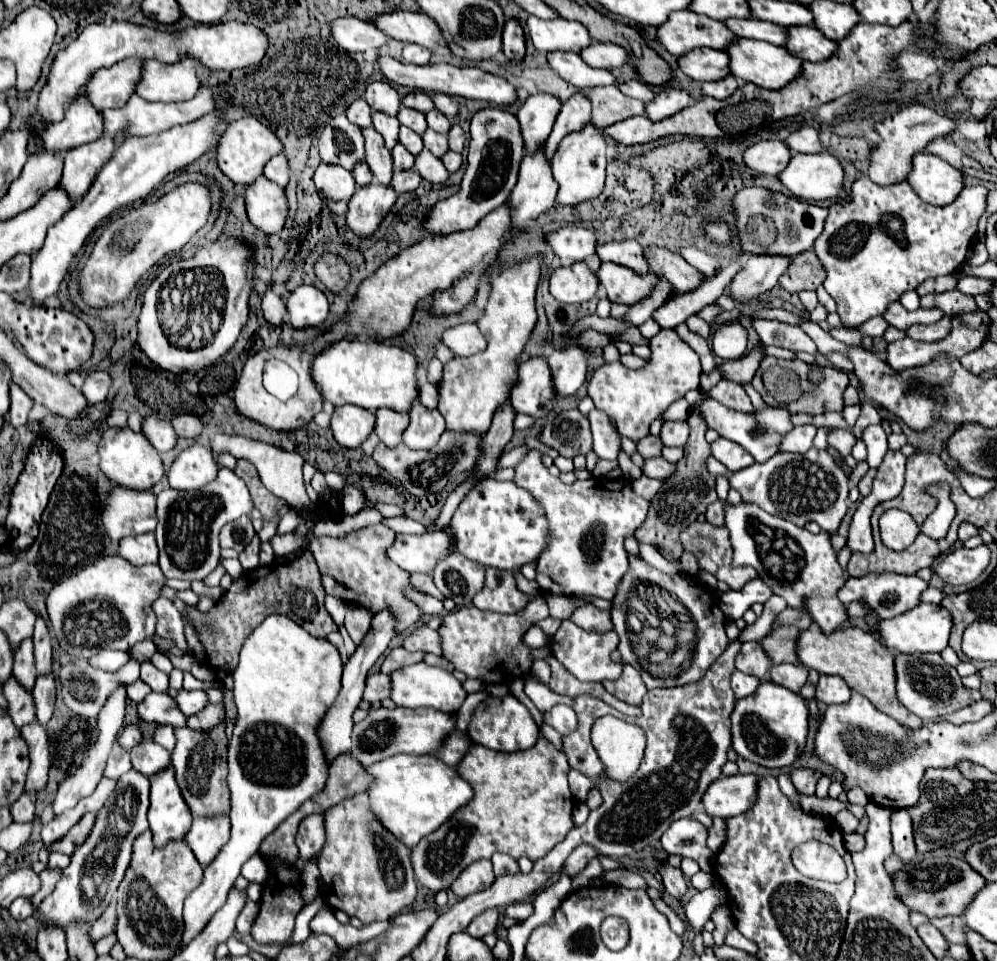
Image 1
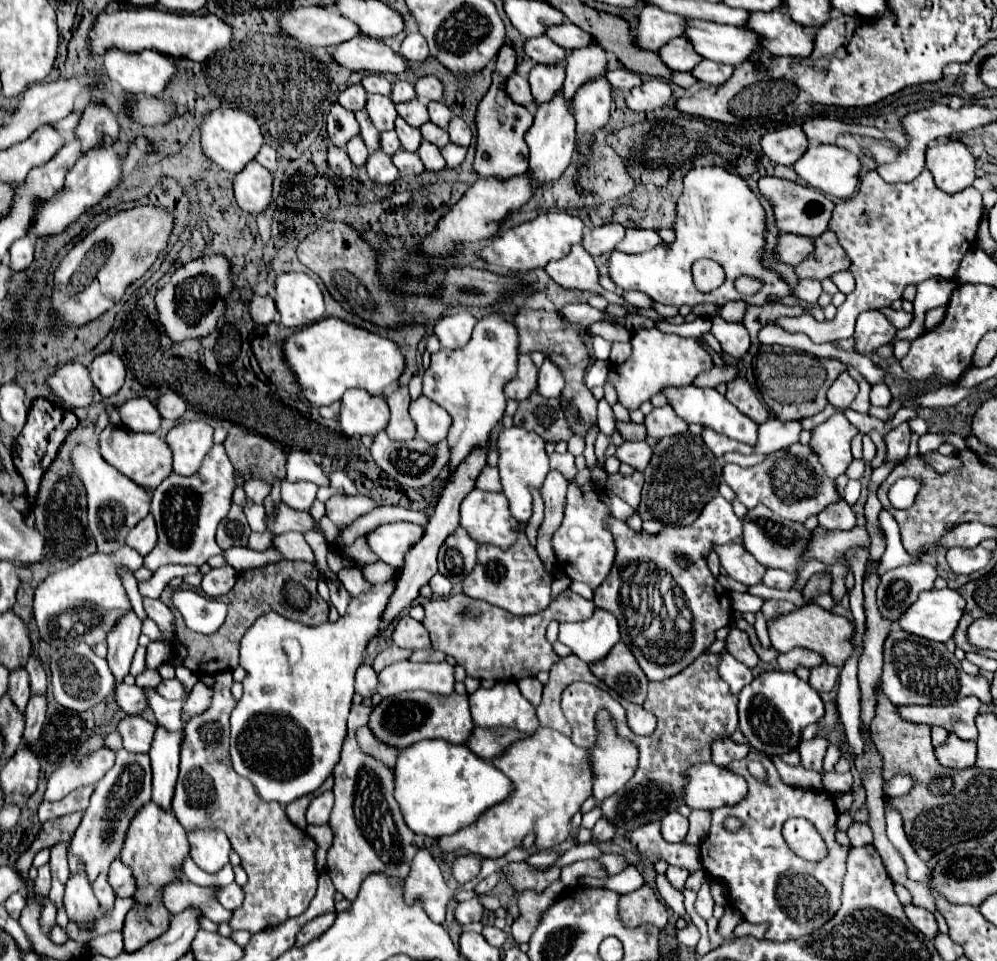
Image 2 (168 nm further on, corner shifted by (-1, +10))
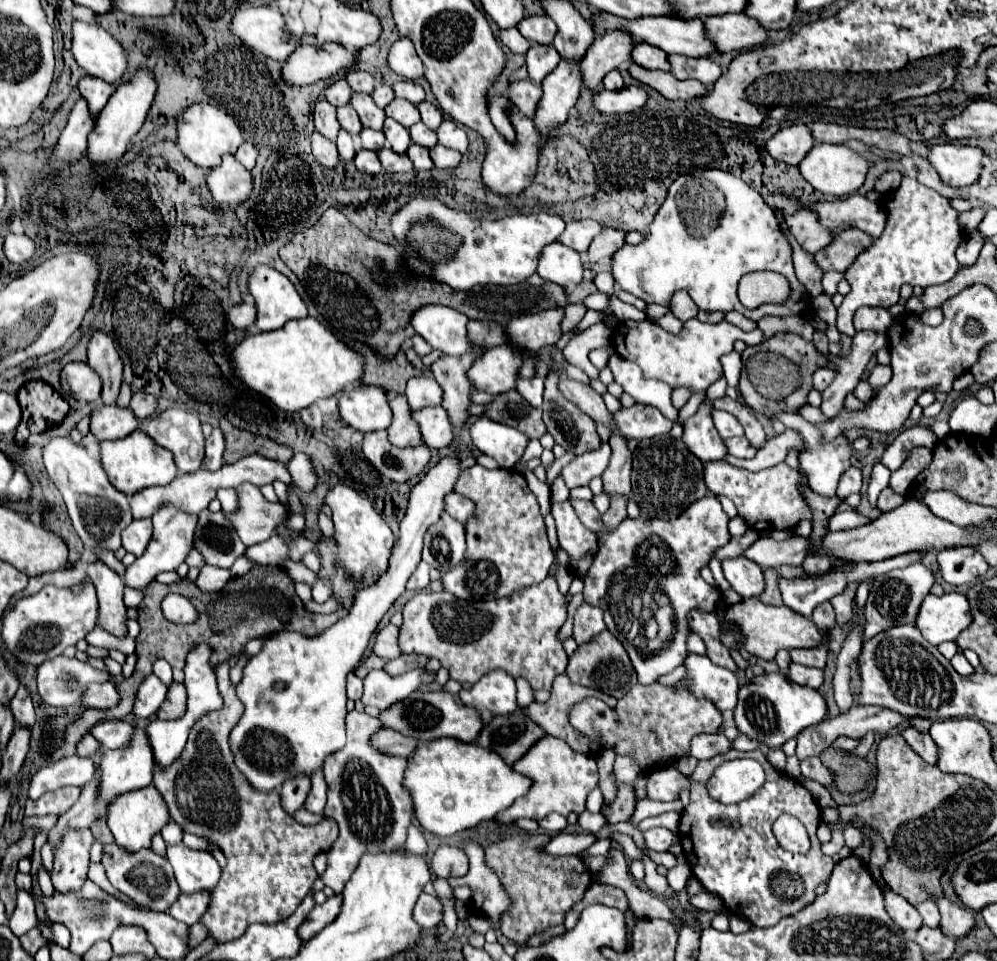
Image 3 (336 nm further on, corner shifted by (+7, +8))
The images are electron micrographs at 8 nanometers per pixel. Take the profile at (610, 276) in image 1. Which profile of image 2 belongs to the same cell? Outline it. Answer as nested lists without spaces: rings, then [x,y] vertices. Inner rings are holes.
[[[693,168],[683,178],[683,194],[677,200],[675,216],[675,242],[659,244],[657,248],[627,256],[623,252],[611,252],[609,276],[611,280],[625,290],[639,290],[651,296],[655,302],[669,306],[695,306],[701,302],[727,304],[731,300],[743,300],[753,306],[771,304],[771,296],[785,298],[791,292],[789,284],[773,268],[763,266],[763,248],[765,248],[765,210],[759,198],[749,190],[747,182],[725,168]],[[709,258],[725,268],[725,284],[717,290],[703,294],[695,288],[691,278],[691,266],[695,260]],[[739,276],[755,276],[763,282],[763,290],[755,298],[743,296],[735,290],[733,282]]]

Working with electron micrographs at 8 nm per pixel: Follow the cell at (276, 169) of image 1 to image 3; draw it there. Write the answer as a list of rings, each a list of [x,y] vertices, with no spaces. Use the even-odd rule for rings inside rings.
[[[249,142],[241,144],[241,146],[239,146],[239,150],[237,150],[237,154],[235,154],[235,158],[237,158],[237,160],[239,160],[247,170],[253,170],[253,168],[255,168],[257,156],[259,156],[257,148],[255,148],[253,144],[249,144]]]

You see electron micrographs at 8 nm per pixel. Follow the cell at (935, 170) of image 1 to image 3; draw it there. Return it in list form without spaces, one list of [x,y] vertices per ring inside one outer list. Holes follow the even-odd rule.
[[[937,144],[931,146],[927,160],[947,186],[969,186],[979,178],[981,156],[981,148]]]

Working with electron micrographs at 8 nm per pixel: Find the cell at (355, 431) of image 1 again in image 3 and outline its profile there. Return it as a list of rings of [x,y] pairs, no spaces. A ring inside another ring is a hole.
[[[363,386],[347,390],[339,396],[337,404],[341,420],[363,434],[387,430],[391,424],[391,408],[383,388]]]

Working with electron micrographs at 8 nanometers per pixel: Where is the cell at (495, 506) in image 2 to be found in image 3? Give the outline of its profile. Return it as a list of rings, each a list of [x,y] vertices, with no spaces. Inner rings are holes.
[[[451,492],[451,494],[445,496],[445,512],[451,514],[455,520],[467,524],[467,520],[471,516],[475,516],[475,502],[471,502],[465,496],[459,496],[459,494]]]

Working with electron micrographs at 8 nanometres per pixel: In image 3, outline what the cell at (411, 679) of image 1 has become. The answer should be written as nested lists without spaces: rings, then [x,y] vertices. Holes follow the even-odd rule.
[[[415,668],[401,676],[391,676],[385,670],[371,670],[363,680],[365,692],[361,702],[365,706],[375,706],[383,710],[397,700],[407,698],[407,694],[417,692],[421,686],[433,684],[435,676],[435,672],[427,672],[425,668]]]

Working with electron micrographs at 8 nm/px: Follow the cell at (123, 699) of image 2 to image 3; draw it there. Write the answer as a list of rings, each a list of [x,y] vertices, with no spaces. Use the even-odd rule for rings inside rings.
[[[91,684],[83,696],[83,702],[89,708],[99,708],[99,710],[115,708],[119,700],[121,700],[119,692],[113,684]]]

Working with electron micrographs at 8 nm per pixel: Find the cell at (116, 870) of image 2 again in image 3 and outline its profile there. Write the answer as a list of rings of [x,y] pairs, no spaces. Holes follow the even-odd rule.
[[[105,844],[101,862],[105,866],[109,882],[117,890],[121,890],[123,894],[127,894],[129,898],[133,898],[139,904],[149,904],[151,910],[155,910],[155,912],[167,912],[169,906],[179,896],[179,886],[175,882],[169,860],[157,856],[153,850],[141,850],[137,854],[129,854],[129,852],[121,850],[117,844]]]

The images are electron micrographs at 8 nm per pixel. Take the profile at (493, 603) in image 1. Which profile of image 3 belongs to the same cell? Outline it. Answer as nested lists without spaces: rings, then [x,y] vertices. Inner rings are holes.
[[[473,466],[461,472],[455,492],[471,498],[477,504],[477,516],[467,522],[465,556],[469,556],[469,560],[463,560],[443,576],[443,586],[447,592],[461,600],[507,598],[515,590],[535,586],[547,578],[553,562],[553,550],[547,540],[547,528],[539,502],[519,472]]]

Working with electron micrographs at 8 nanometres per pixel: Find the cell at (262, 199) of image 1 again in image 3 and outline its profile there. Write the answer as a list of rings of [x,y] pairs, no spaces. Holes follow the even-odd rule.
[[[223,156],[221,166],[213,168],[207,178],[213,198],[231,208],[245,204],[253,192],[253,176],[233,156]]]

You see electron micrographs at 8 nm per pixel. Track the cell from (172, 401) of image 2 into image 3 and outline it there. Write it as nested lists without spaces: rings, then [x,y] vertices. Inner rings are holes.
[[[137,392],[131,398],[131,410],[135,412],[135,416],[141,418],[149,418],[155,414],[157,410],[157,398],[153,394],[145,394],[145,392]]]

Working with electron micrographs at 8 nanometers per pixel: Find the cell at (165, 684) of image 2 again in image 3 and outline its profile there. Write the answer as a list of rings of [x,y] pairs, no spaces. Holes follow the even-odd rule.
[[[151,674],[137,692],[137,700],[133,706],[135,716],[139,718],[149,718],[153,714],[157,714],[159,706],[163,704],[163,698],[167,698],[167,686],[155,676]]]

